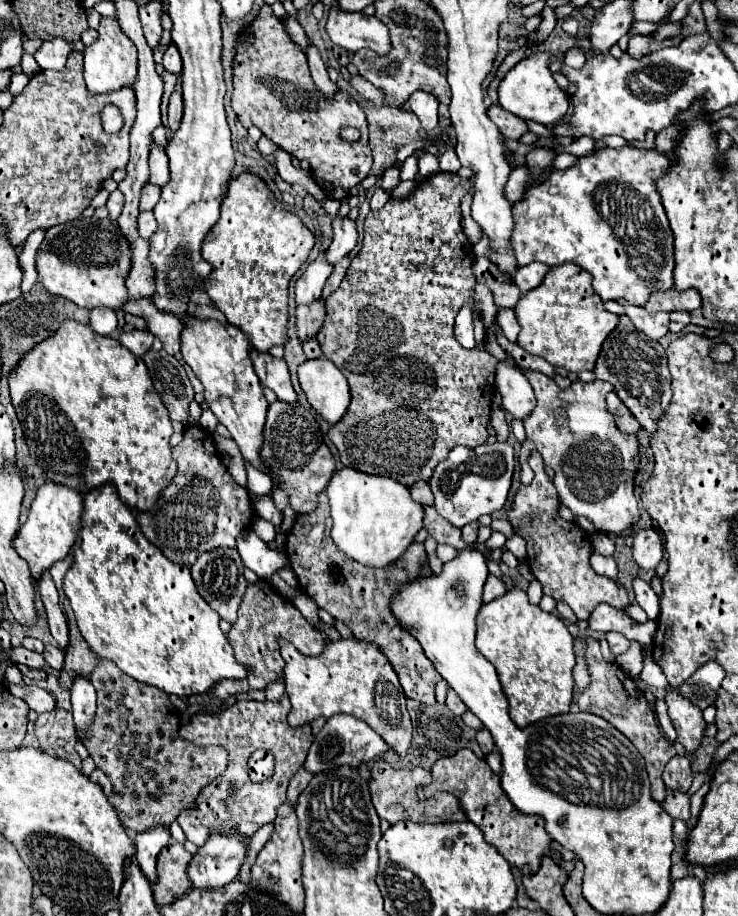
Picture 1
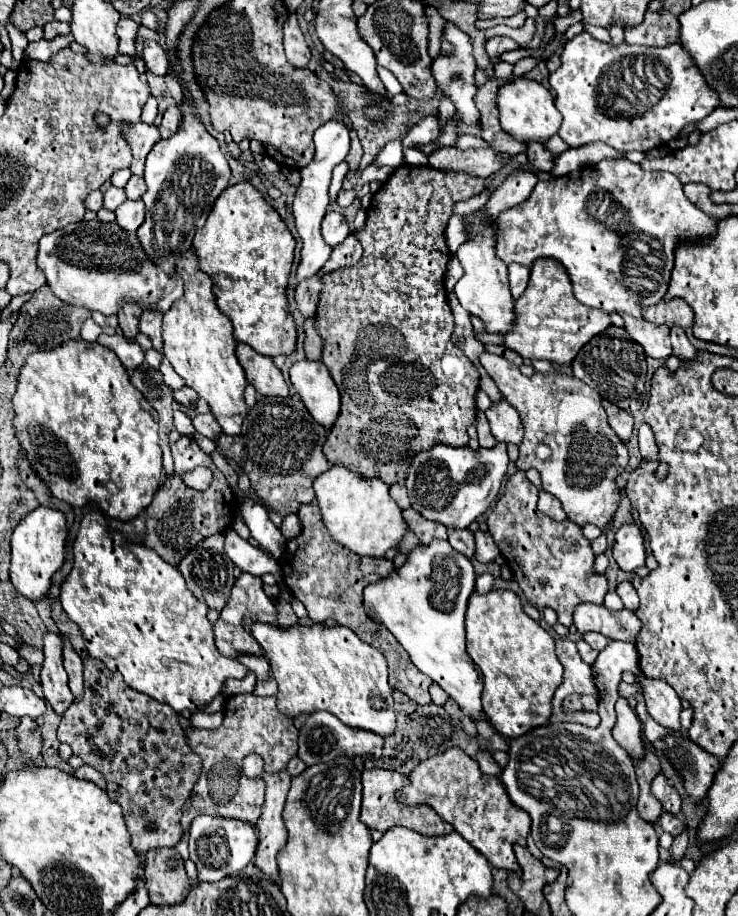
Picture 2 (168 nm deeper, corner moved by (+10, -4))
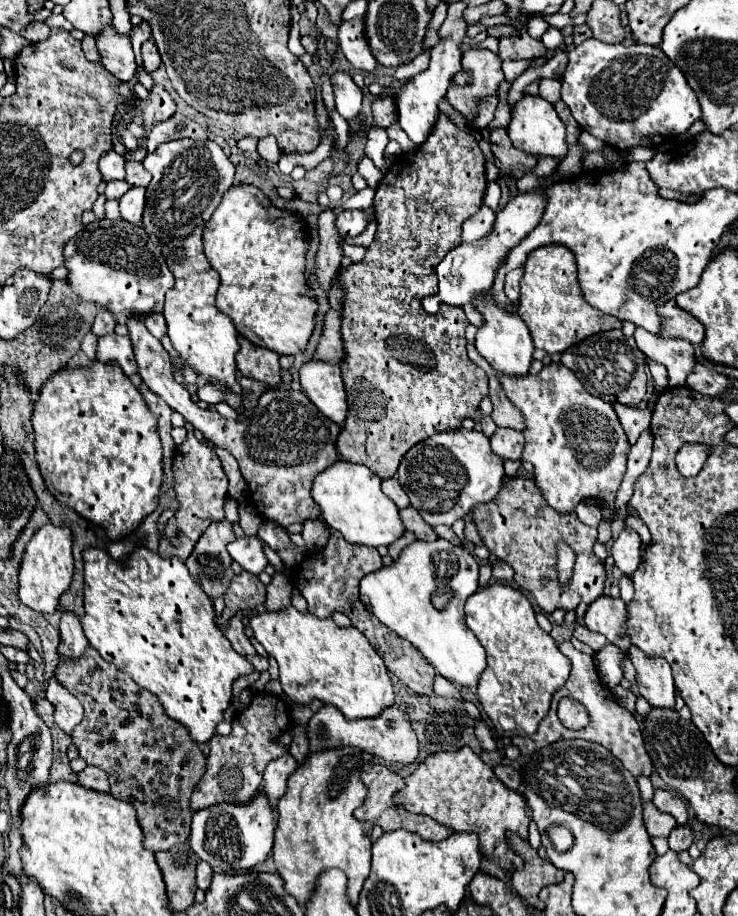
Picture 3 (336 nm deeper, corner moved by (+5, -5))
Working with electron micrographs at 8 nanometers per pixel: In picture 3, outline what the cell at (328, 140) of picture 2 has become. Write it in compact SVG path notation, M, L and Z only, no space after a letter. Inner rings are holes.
M335 73L331 77L331 85L335 91L337 111L345 121L351 121L359 115L359 107L363 101L363 91L353 83L349 73Z

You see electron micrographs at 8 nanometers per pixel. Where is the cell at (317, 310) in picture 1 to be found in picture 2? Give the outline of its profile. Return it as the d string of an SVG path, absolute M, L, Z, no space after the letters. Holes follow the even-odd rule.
M314 274L314 278L306 278L306 282L300 282L296 286L296 304L304 318L310 318L316 314L318 296L322 292L322 274Z

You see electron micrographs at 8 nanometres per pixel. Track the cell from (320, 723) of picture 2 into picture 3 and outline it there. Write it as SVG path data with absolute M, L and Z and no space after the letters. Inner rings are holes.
M325 705L309 719L307 737L309 737L309 745L311 745L313 753L351 745L351 747L359 747L371 755L383 757L389 763L413 763L417 759L417 737L409 725L407 715L401 713L397 707L383 711L383 715L375 717L375 719L347 721L347 719L343 719L341 711L335 711L335 707Z

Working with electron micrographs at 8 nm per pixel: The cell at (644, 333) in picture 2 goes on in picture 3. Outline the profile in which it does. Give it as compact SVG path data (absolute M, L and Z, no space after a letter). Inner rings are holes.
M641 327L635 329L635 341L637 347L643 351L643 355L655 363L661 363L667 367L669 375L669 387L685 385L685 379L695 363L695 351L691 343L683 339L665 339L661 335L649 333Z

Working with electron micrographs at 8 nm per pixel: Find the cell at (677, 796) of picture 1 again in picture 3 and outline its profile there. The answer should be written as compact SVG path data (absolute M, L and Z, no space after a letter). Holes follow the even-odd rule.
M677 825L669 835L669 847L677 853L689 849L691 843L693 843L693 831L689 825Z

